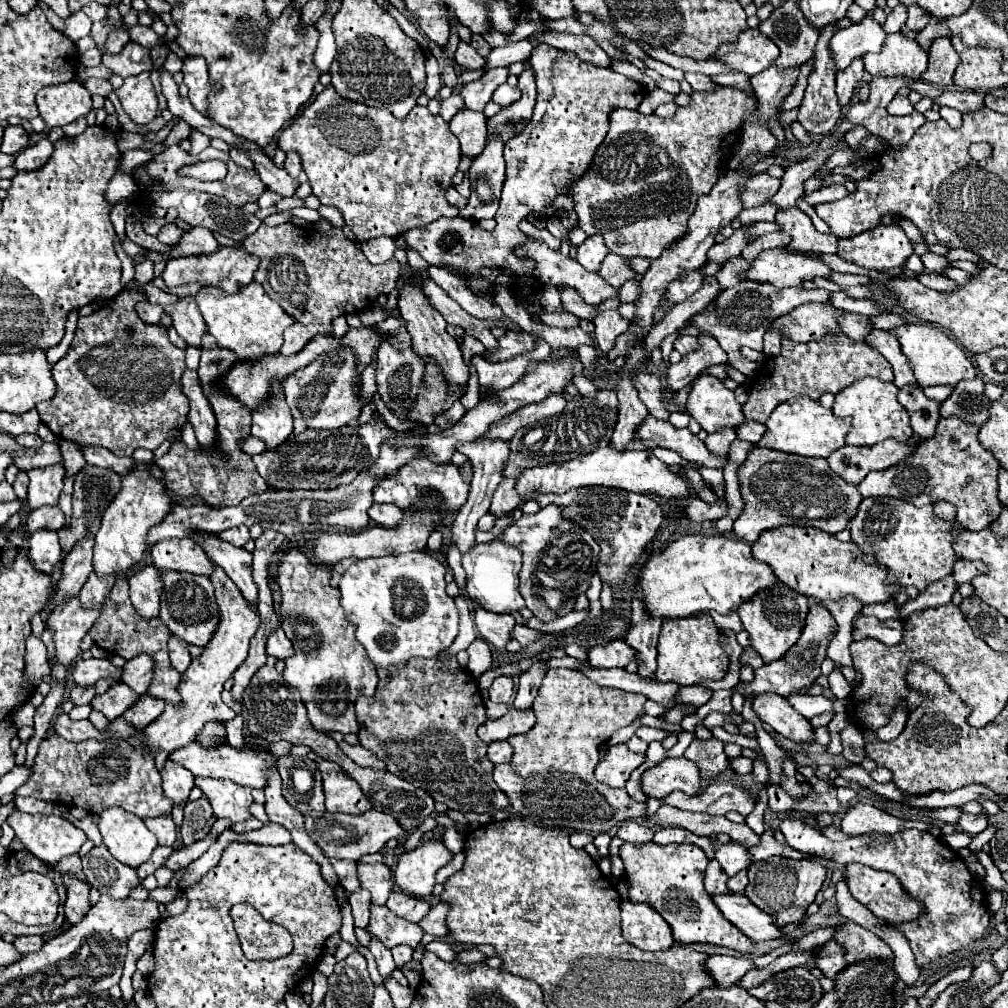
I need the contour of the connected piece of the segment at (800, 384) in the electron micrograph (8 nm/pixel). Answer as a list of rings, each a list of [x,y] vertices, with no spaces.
[[[838,333],[838,337],[822,337],[810,343],[788,343],[786,339],[782,341],[782,353],[774,361],[770,361],[770,367],[762,367],[760,377],[758,373],[754,375],[748,401],[742,405],[742,413],[746,421],[766,423],[770,411],[788,399],[806,395],[818,401],[820,395],[836,395],[864,377],[876,377],[886,383],[894,379],[892,367],[884,359],[884,355],[866,343],[856,343],[844,333]]]

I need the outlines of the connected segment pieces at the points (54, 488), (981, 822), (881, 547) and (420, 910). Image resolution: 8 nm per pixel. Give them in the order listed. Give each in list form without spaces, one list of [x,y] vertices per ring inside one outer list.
[[[56,463],[44,469],[28,471],[28,505],[30,509],[38,509],[42,505],[52,505],[58,501],[58,495],[64,487],[64,465]]]
[[[962,813],[962,817],[960,817],[958,825],[960,825],[960,829],[962,829],[964,833],[968,833],[970,837],[974,837],[974,835],[978,835],[980,831],[984,831],[984,829],[988,827],[988,819],[986,819],[986,817],[982,817],[982,815]]]
[[[868,497],[862,499],[852,523],[848,523],[852,543],[856,543],[864,553],[876,557],[880,565],[888,569],[886,585],[898,585],[898,593],[892,595],[898,607],[902,607],[908,599],[914,599],[924,591],[930,583],[942,579],[952,573],[956,551],[952,549],[954,527],[948,521],[936,519],[932,513],[932,505],[914,507],[912,503],[904,503],[900,499],[888,497]]]
[[[394,891],[386,903],[386,907],[390,911],[394,911],[396,915],[418,923],[420,919],[424,919],[424,915],[430,911],[430,903],[424,899],[416,899],[414,895],[406,895],[402,891]]]

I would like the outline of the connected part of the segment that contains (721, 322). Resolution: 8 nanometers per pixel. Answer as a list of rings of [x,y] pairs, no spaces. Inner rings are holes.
[[[738,283],[730,289],[726,289],[716,303],[716,309],[710,313],[700,313],[692,319],[692,325],[696,325],[702,331],[708,331],[710,335],[716,335],[720,347],[728,353],[730,357],[730,367],[736,371],[752,377],[758,369],[756,361],[748,361],[742,357],[740,347],[750,347],[756,351],[762,351],[762,337],[766,333],[766,327],[772,323],[772,319],[786,315],[788,311],[796,309],[798,305],[806,301],[830,301],[830,293],[824,289],[816,291],[804,291],[800,287],[790,287],[786,291],[776,291],[774,287],[768,287],[768,283]]]

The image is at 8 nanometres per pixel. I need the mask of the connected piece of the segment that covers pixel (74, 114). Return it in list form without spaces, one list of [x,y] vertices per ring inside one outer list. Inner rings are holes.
[[[72,81],[40,89],[36,93],[36,105],[48,129],[64,127],[76,121],[78,117],[90,113],[92,95],[82,83]]]

